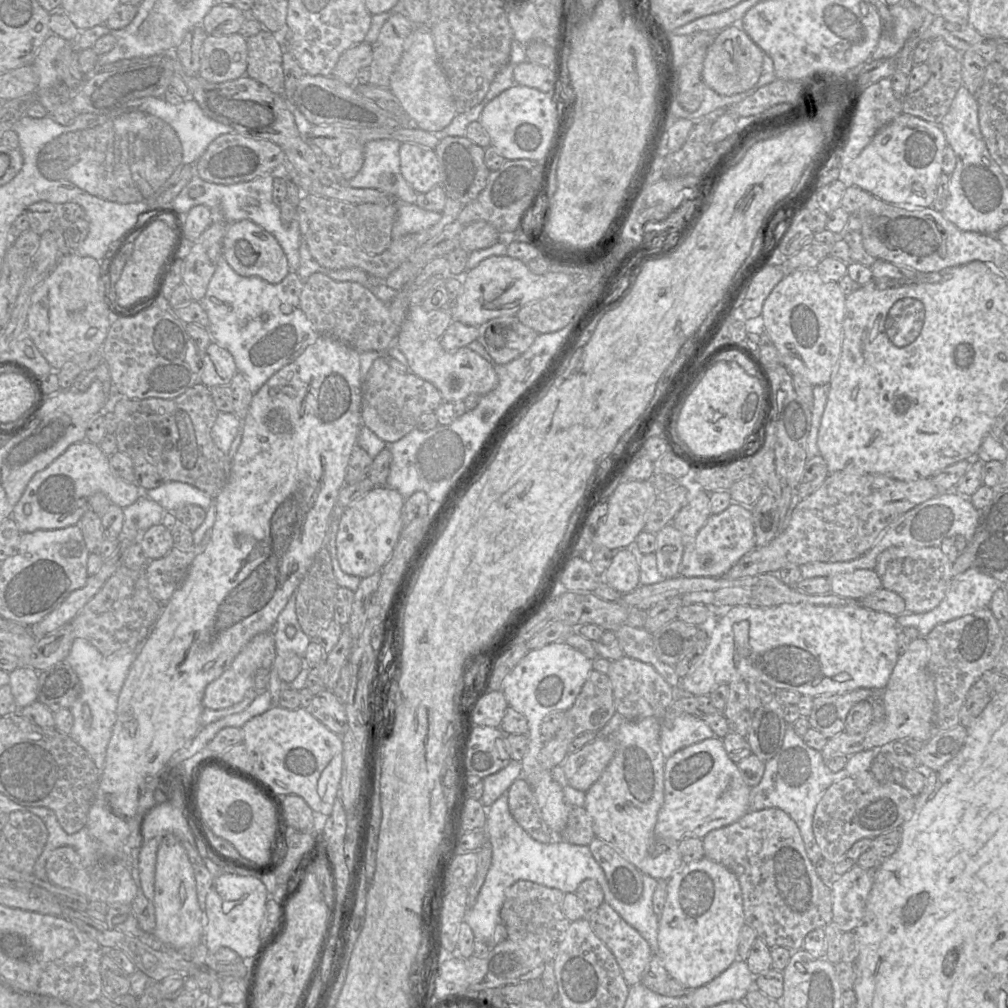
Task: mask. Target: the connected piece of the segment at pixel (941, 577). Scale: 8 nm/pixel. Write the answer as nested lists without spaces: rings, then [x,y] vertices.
[[[889,547],[878,555],[874,570],[882,587],[899,594],[905,601],[906,611],[915,614],[926,613],[937,607],[952,579],[952,563],[940,547]]]

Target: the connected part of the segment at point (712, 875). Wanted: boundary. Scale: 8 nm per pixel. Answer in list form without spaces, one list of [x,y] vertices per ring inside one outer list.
[[[703,857],[699,861],[683,864],[681,868],[674,872],[667,880],[667,898],[658,923],[658,951],[654,954],[657,954],[662,960],[670,978],[673,978],[686,987],[697,989],[719,976],[736,959],[738,959],[738,941],[741,929],[744,925],[745,917],[743,910],[742,892],[737,877],[723,865],[710,860],[707,857]]]

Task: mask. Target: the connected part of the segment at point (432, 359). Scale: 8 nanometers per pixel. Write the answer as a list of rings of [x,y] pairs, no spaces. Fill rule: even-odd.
[[[413,304],[397,336],[397,346],[408,361],[409,371],[434,385],[443,400],[450,403],[464,400],[470,394],[485,395],[494,390],[498,385],[498,376],[491,364],[467,346],[446,351],[439,339],[431,337],[429,320],[430,314],[422,305]]]

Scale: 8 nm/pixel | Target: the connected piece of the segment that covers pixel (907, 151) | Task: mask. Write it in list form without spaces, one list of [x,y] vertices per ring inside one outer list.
[[[902,113],[882,127],[848,164],[844,178],[875,197],[895,205],[932,207],[942,171],[947,141],[939,124]]]

